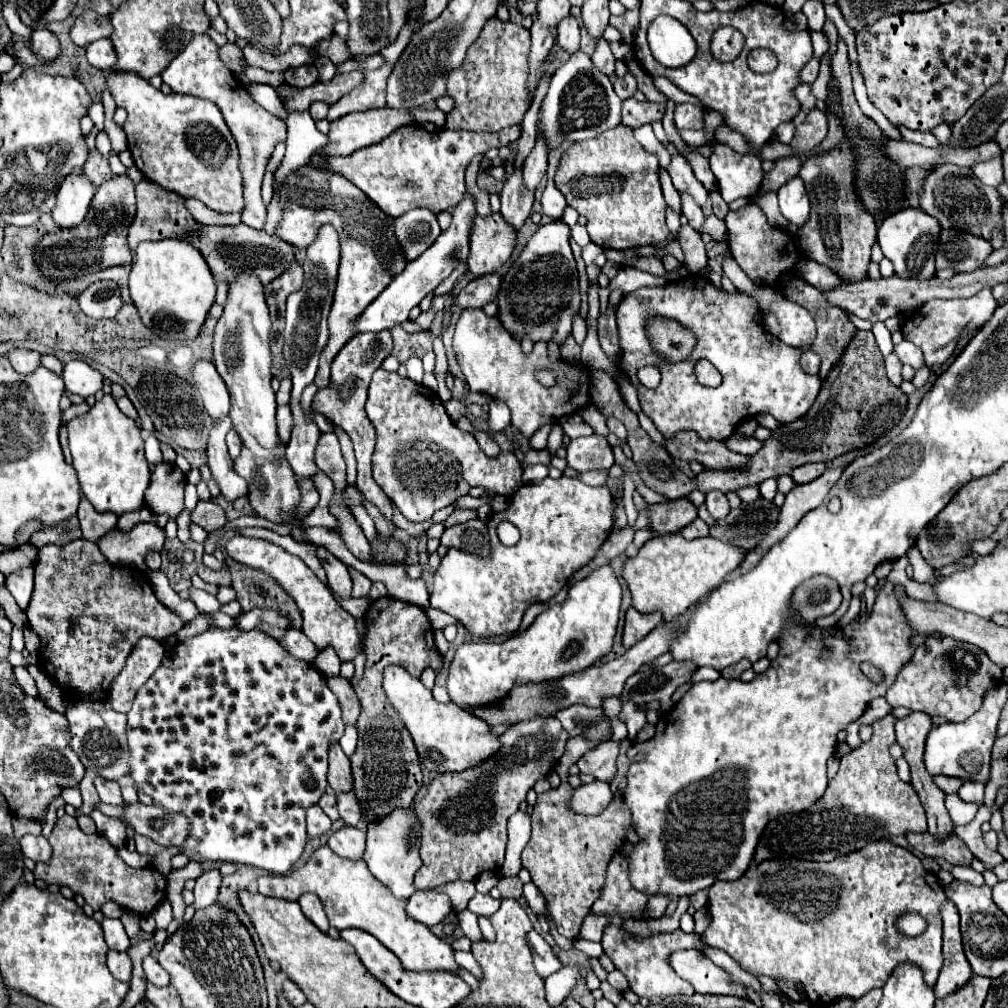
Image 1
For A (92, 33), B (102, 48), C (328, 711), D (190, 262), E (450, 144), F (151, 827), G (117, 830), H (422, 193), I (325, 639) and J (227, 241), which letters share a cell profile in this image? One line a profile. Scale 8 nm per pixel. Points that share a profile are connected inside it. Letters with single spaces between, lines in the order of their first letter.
A
B
C
D
E H
F
G
I
J

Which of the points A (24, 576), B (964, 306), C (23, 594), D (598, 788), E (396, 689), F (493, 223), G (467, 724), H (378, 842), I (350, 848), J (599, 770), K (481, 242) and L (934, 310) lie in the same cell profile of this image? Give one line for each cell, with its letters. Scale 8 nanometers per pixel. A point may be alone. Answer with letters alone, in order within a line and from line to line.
A C
B L
D
E G
F K
H
I
J

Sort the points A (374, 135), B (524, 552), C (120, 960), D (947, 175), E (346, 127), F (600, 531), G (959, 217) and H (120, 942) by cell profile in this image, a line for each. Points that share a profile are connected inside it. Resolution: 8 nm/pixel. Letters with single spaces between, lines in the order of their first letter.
A E
B F
C
D G
H

